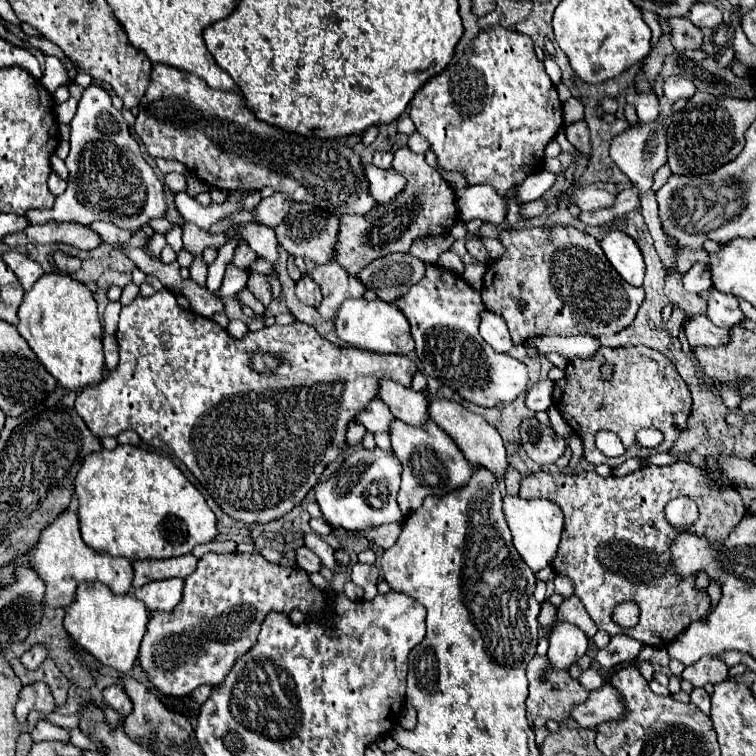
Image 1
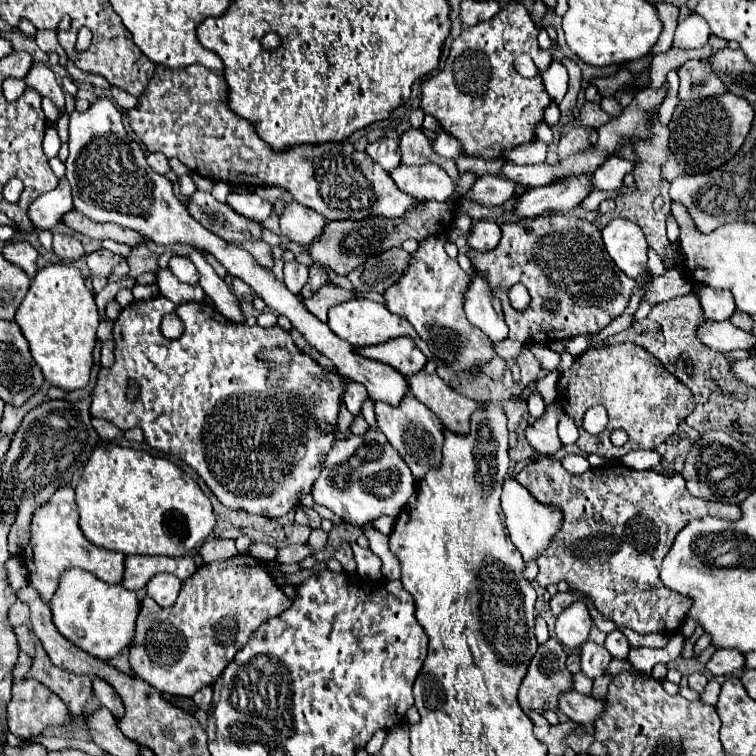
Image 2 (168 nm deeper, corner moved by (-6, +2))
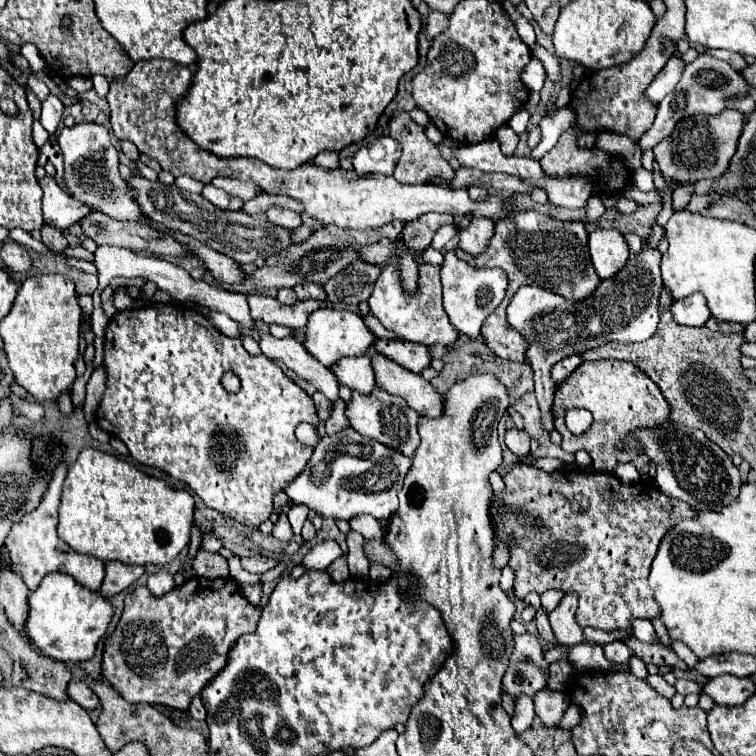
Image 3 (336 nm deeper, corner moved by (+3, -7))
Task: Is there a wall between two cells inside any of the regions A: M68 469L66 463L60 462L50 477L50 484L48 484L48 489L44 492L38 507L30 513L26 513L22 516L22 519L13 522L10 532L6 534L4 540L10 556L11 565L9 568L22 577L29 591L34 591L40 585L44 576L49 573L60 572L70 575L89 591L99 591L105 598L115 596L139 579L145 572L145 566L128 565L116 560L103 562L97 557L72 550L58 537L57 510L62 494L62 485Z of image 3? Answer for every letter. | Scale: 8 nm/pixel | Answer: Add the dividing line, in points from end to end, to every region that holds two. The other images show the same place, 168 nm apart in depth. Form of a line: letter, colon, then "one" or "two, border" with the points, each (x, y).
A: two, border (104, 562), (104, 574), (99, 590)

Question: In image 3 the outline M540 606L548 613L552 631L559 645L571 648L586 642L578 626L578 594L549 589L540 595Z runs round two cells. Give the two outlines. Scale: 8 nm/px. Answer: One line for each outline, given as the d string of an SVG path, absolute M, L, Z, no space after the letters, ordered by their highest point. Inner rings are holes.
M549 589L548 591L545 591L542 595L540 595L541 608L544 608L547 613L554 611L553 609L560 604L560 601L562 601L562 597L564 597L564 595L565 592L558 589Z
M565 593L560 604L548 612L552 631L559 645L571 648L586 642L582 629L578 626L578 594Z

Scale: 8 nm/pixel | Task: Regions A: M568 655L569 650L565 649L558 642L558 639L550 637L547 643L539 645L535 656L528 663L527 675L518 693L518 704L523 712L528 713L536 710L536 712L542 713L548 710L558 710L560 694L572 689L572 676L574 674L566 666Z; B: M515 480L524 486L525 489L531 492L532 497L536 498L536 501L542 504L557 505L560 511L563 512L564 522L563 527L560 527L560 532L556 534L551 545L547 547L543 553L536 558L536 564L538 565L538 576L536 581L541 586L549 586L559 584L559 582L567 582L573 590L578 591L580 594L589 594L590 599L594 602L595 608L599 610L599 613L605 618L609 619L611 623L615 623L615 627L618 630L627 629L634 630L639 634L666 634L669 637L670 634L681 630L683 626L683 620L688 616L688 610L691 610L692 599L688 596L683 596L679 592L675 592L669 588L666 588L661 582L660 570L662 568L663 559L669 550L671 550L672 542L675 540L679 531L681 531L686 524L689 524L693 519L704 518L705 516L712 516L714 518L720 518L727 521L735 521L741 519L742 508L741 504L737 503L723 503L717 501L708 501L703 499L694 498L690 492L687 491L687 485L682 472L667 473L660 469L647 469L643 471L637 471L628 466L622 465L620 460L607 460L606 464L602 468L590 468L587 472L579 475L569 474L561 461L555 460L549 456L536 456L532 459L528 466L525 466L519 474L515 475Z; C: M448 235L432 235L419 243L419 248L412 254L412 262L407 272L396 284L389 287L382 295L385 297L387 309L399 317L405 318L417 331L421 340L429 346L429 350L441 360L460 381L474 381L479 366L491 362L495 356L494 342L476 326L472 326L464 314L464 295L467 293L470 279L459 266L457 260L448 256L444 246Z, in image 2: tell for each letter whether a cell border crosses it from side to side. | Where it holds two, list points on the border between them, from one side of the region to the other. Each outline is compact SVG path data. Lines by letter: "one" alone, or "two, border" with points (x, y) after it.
A: one
B: one
C: one

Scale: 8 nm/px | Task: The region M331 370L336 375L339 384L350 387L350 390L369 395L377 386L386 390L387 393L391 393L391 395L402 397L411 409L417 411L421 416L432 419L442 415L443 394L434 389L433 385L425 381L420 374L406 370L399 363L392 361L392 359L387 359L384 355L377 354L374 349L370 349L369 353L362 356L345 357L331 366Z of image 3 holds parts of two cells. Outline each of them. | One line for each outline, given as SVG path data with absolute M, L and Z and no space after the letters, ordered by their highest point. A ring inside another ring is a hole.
M370 349L368 354L377 387L391 395L402 397L421 416L432 419L442 415L443 394L434 389L430 382L425 381L420 374L406 370L392 359L377 354L374 349Z
M369 354L345 357L331 366L341 386L369 395L376 388L374 370Z

